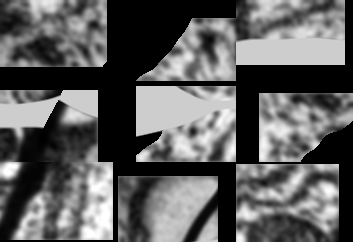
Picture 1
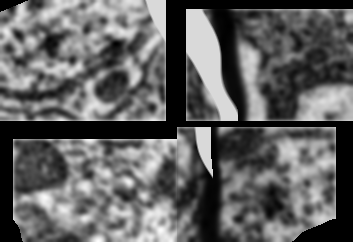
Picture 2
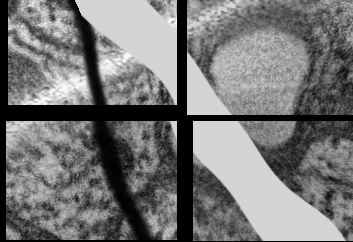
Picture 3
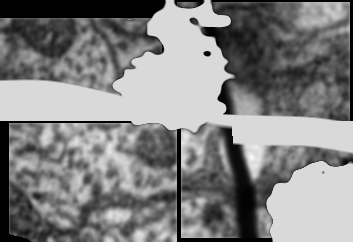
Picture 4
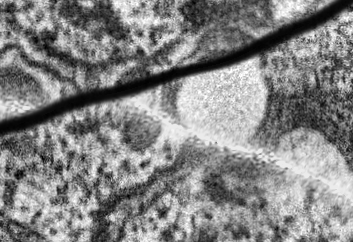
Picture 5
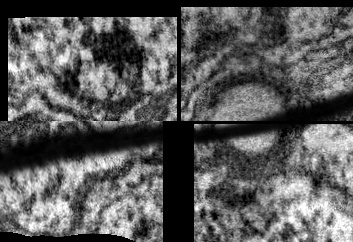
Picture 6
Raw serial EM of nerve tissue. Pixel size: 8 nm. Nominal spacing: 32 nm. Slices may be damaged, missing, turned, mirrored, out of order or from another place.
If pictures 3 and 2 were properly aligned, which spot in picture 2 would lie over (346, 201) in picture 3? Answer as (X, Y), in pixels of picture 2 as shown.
(319, 160)

